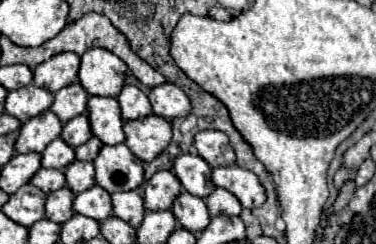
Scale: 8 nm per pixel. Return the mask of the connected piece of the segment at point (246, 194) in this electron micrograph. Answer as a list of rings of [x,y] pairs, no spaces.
[[[237,164],[213,168],[213,182],[215,186],[235,194],[243,208],[257,208],[267,200],[265,188],[259,178],[251,170],[245,170]]]

